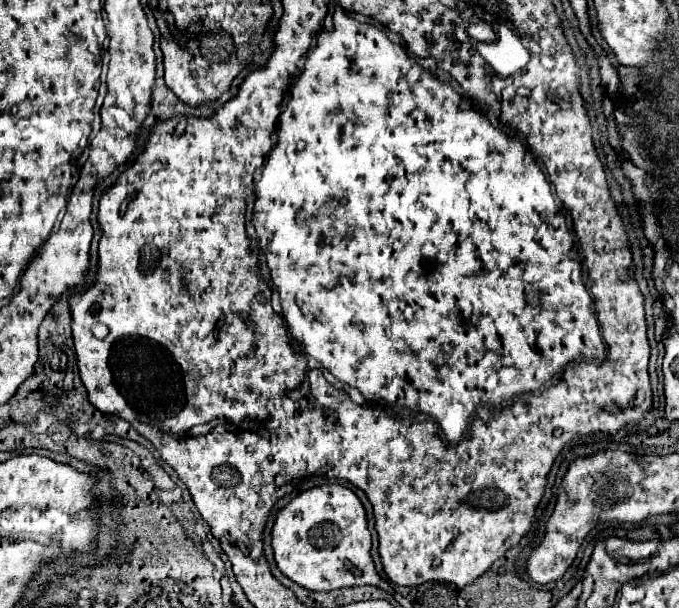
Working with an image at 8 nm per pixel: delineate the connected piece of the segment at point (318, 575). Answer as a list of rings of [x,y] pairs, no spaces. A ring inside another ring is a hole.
[[[322,485],[294,497],[274,521],[272,549],[278,569],[310,591],[330,591],[354,585],[392,589],[390,583],[378,575],[372,561],[372,537],[364,505],[356,493],[344,485]],[[346,561],[350,561],[352,569],[358,569],[358,575],[346,567]]]

